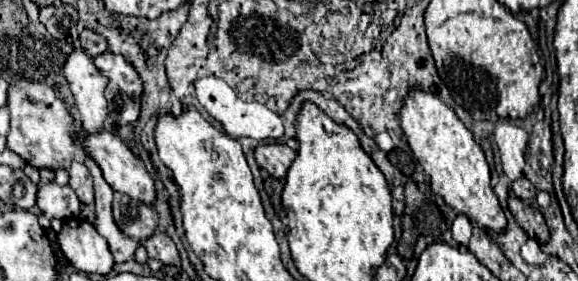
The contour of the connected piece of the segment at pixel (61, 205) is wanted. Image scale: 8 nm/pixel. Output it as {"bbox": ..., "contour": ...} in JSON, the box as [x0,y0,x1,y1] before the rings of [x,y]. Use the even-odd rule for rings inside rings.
{"bbox":[37,180,79,220],"contour":[[[55,180],[39,186],[37,206],[47,218],[69,220],[79,216],[79,198],[75,196],[73,188],[69,184],[61,186]]]}

